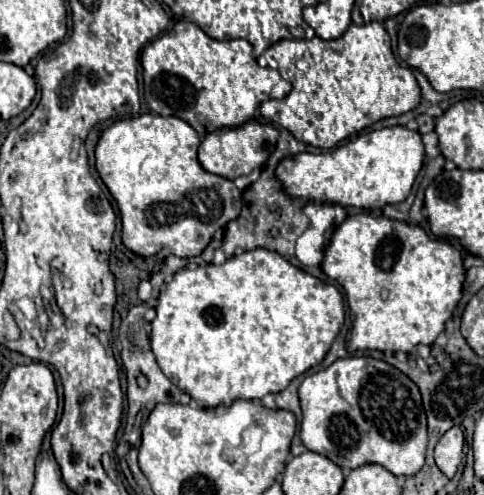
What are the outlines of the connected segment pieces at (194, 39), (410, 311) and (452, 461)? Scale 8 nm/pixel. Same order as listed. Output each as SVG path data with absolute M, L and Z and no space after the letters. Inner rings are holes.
M178 21L170 31L148 43L142 51L144 67L144 99L158 115L174 115L190 123L198 135L212 133L220 127L236 127L254 117L254 111L266 99L284 99L292 85L270 67L260 67L252 55L252 45L244 39L216 41L208 37L196 23Z
M370 213L346 217L346 221L336 227L320 267L346 291L348 307L354 317L348 339L350 353L376 349L414 355L416 345L432 345L436 337L444 331L446 321L452 317L458 301L462 299L462 285L466 279L462 257L450 243L430 239L420 225L408 225L388 219L384 215L374 217Z
M460 427L448 429L448 433L444 433L444 437L440 437L440 441L436 443L434 461L448 479L454 477L454 473L462 461L462 447L464 447L464 435L462 435Z

